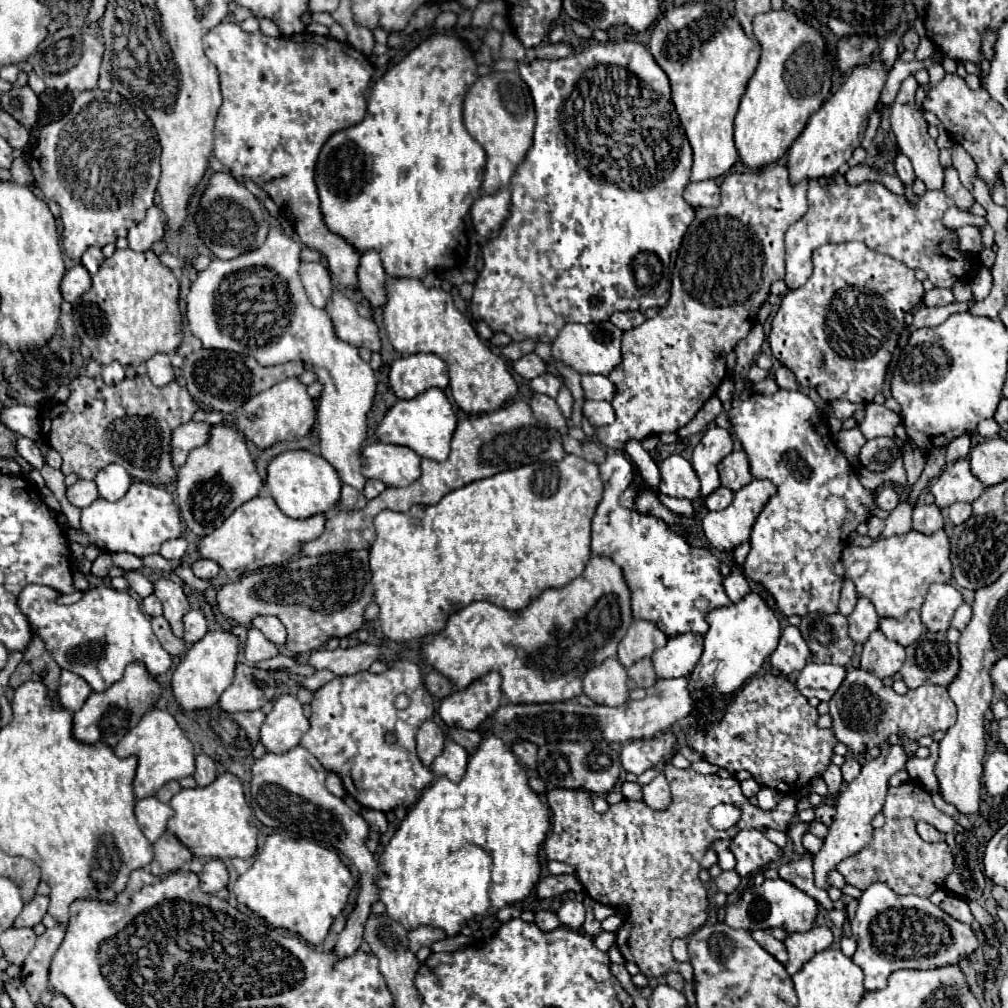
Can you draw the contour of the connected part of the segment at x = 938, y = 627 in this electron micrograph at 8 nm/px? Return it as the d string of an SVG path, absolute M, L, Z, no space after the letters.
M949 583L931 585L925 597L925 603L921 607L923 625L929 631L947 631L951 627L953 613L961 603L963 603L963 597L953 585Z

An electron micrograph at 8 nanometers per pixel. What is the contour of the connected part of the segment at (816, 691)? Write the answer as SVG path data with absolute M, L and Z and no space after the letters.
M807 663L805 669L799 673L797 689L807 697L817 697L821 701L829 701L833 693L839 689L839 685L845 679L845 667L841 665L819 665L819 663Z

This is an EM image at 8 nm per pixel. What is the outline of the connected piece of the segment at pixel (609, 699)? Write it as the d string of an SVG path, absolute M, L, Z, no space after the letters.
M615 657L605 659L603 665L589 669L583 679L583 691L597 705L623 705L629 699L625 667Z

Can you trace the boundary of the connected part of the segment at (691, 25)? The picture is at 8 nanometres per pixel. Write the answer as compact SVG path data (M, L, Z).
M691 1L661 15L661 19L651 31L649 53L669 77L671 99L679 115L681 127L693 149L691 181L705 181L725 175L737 161L737 149L733 143L733 119L739 109L741 95L745 93L745 87L759 63L761 45L743 33L739 21L731 17L725 7L707 1Z

